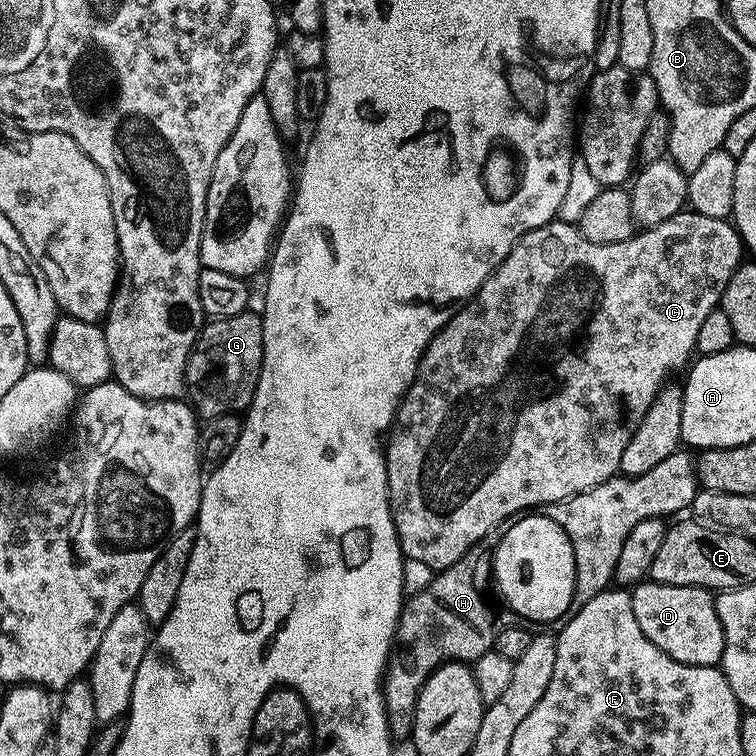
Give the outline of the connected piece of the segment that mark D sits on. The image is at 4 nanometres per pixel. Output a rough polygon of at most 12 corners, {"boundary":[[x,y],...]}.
{"boundary":[[631,589],[642,634],[670,658],[719,665],[724,630],[709,589]]}

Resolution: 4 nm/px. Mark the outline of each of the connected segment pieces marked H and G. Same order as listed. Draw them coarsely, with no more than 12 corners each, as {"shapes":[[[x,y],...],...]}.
{"shapes":[[[499,531],[407,597],[383,679],[411,737],[435,668],[493,651],[506,624]],[[259,311],[209,319],[184,375],[205,421],[243,413],[263,364]]]}

